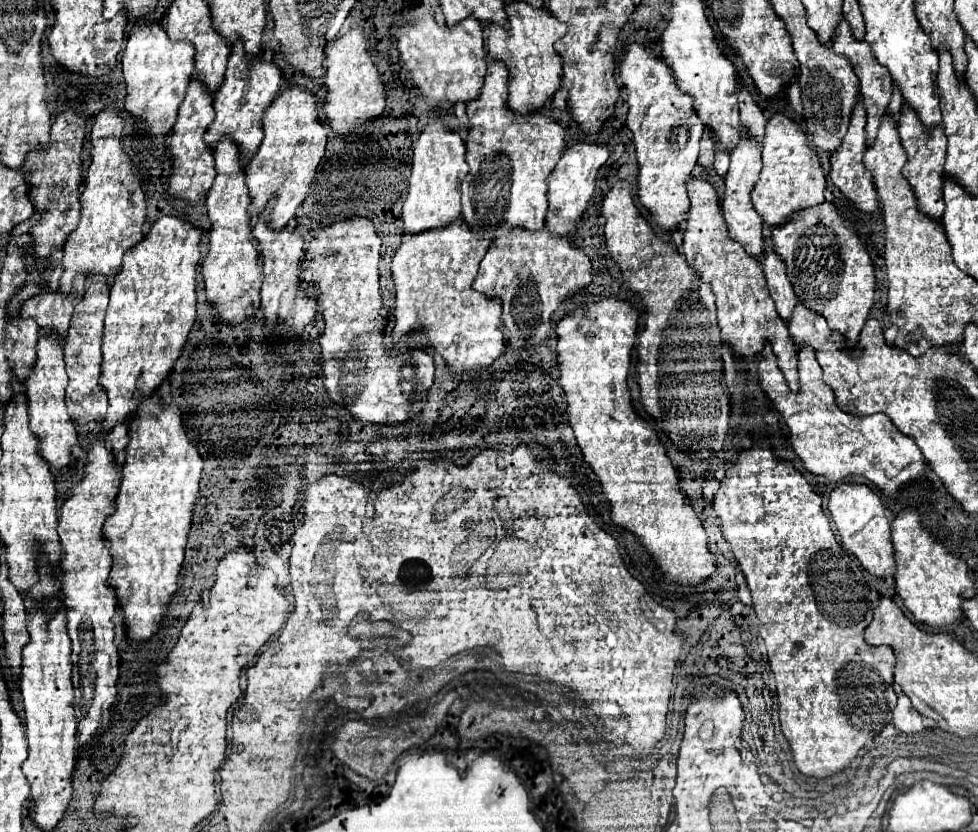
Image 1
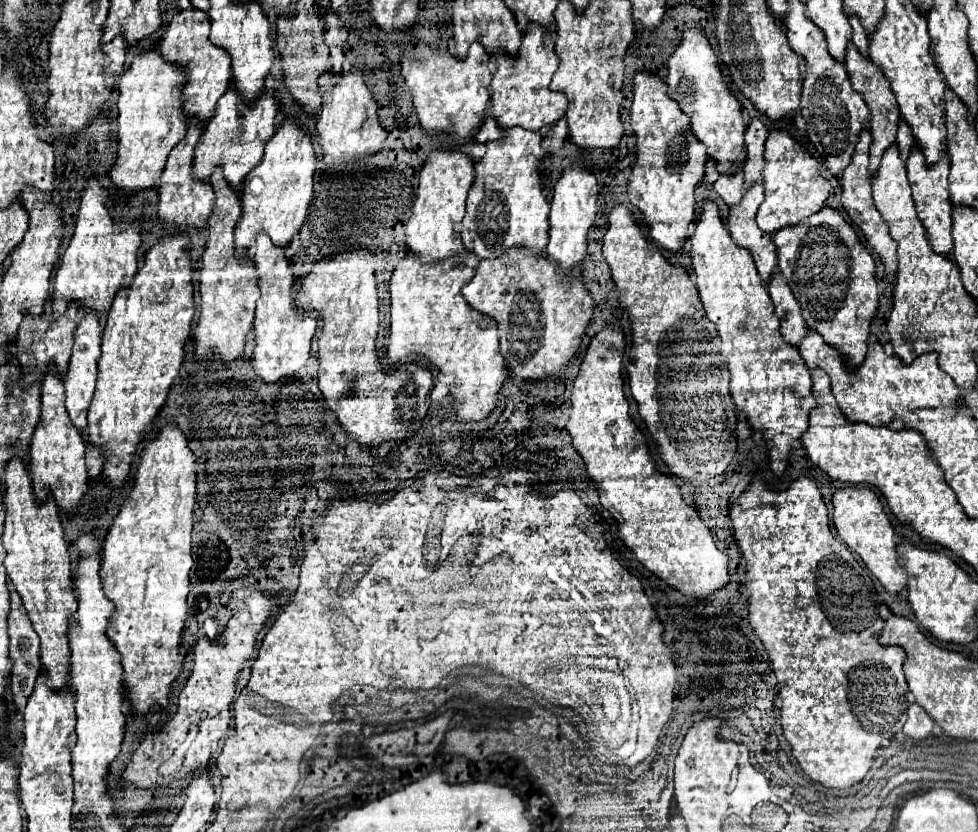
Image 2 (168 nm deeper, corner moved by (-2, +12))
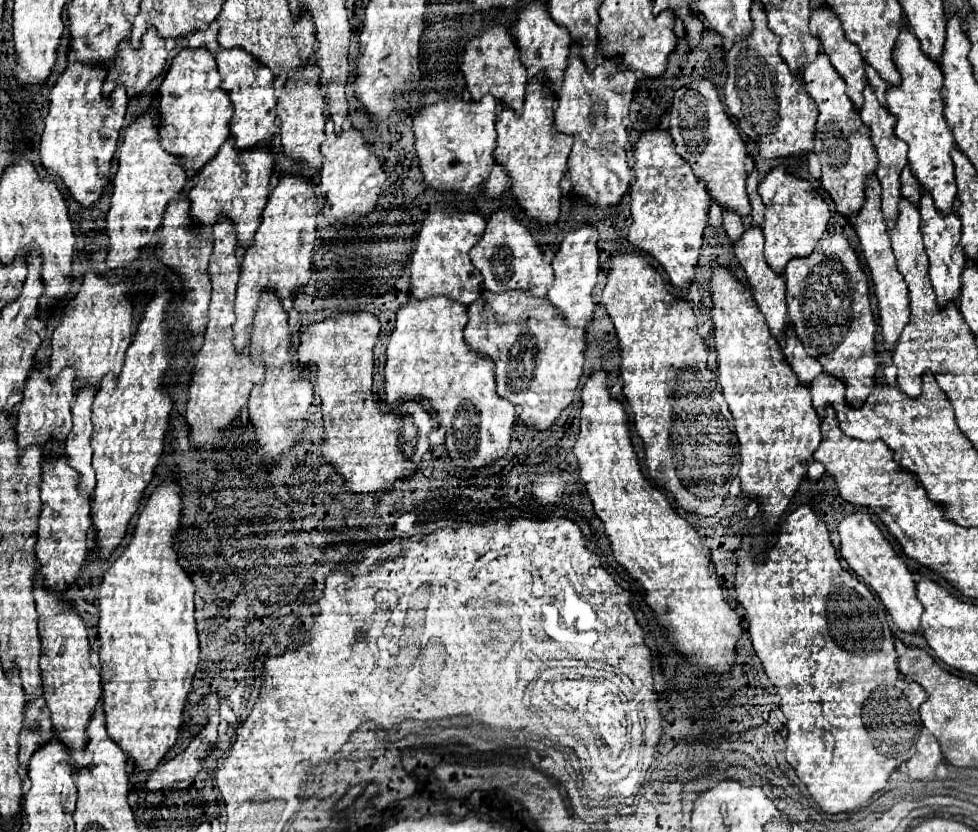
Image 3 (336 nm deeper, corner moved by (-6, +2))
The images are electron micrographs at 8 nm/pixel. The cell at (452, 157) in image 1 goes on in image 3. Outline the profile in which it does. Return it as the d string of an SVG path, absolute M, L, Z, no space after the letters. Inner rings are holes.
M444 209L432 211L422 225L418 247L412 257L410 293L418 301L444 295L452 301L462 303L464 307L470 307L482 295L484 285L480 271L476 271L476 267L472 271L472 261L468 253L474 247L474 243L480 241L484 227L486 221L482 219L482 215L472 211L444 211Z

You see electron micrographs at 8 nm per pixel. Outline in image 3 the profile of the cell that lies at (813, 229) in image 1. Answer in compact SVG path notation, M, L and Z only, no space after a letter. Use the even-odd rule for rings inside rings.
M824 235L816 245L816 251L804 259L792 259L784 271L786 277L786 299L788 299L788 315L796 335L800 337L808 355L820 361L824 371L836 379L840 379L846 387L846 403L850 407L862 407L866 403L876 375L876 351L874 351L874 333L876 319L870 307L868 295L868 277L860 267L858 255L850 247L844 235Z

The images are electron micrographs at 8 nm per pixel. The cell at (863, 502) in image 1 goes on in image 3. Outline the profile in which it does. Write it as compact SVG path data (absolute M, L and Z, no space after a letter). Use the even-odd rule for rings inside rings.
M854 513L848 515L840 525L838 533L842 537L840 553L846 559L848 567L862 577L862 581L880 597L888 613L892 615L892 621L902 633L918 633L920 631L920 615L922 615L922 603L916 597L916 583L912 573L908 571L906 563L896 555L894 547L884 539L880 527L870 519L868 513Z

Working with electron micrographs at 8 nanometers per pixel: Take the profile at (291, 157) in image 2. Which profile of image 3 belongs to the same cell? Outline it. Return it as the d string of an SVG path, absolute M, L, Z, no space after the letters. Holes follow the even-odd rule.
M282 175L278 185L272 189L272 195L262 213L262 223L256 231L254 245L244 253L238 291L236 291L236 323L234 323L234 347L236 353L242 353L250 345L250 327L258 309L260 293L272 289L278 299L290 299L310 281L312 269L312 251L318 243L316 237L316 197L314 187L300 175Z

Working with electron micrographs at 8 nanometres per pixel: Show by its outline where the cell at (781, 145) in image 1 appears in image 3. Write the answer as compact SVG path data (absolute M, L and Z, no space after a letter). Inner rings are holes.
M776 167L764 177L758 185L758 193L762 197L762 203L766 205L762 225L766 263L774 269L774 273L782 275L790 259L804 257L814 251L816 243L822 239L822 233L828 227L830 207L822 197L818 197L808 181L790 175L784 167Z

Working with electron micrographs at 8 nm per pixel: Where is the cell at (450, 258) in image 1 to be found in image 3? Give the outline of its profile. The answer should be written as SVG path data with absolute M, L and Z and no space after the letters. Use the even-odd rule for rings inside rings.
M446 297L426 301L408 299L398 309L384 367L386 403L426 399L446 431L446 449L458 469L476 471L492 465L510 447L516 409L498 397L492 359L480 357L464 341L466 307Z

